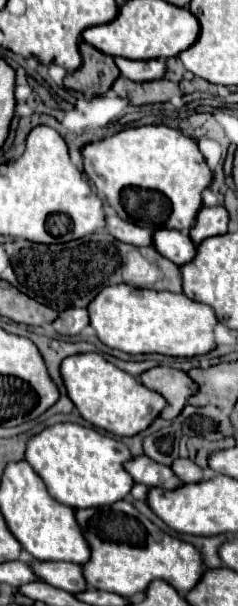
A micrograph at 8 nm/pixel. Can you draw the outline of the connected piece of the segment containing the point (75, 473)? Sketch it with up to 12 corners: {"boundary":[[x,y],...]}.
{"boundary":[[76,423],[28,441],[26,461],[74,509],[126,499],[122,441]]}

